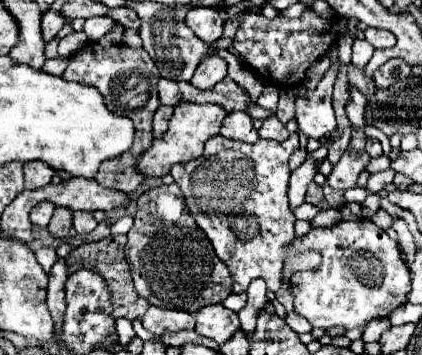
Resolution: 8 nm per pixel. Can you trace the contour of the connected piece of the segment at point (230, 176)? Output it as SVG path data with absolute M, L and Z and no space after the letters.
M297 132L289 134L289 138L283 142L259 140L257 144L245 144L245 142L229 140L217 134L205 142L203 156L187 164L177 164L175 168L171 168L171 176L175 178L175 184L183 192L189 214L207 234L215 252L233 274L233 292L245 292L249 282L255 278L263 278L271 292L277 292L283 284L281 282L283 246L287 244L287 240L291 240L291 236L295 236L293 232L295 216L289 210L289 198L287 198L289 174L291 174L287 162L289 162L289 156L297 148L299 148Z

